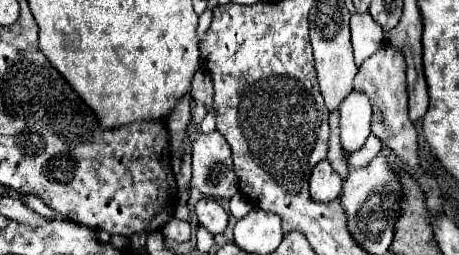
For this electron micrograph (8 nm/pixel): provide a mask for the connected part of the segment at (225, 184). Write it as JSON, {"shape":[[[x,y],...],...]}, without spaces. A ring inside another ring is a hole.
{"shape":[[[219,131],[201,133],[193,139],[191,187],[213,199],[231,199],[237,193],[231,147]]]}

